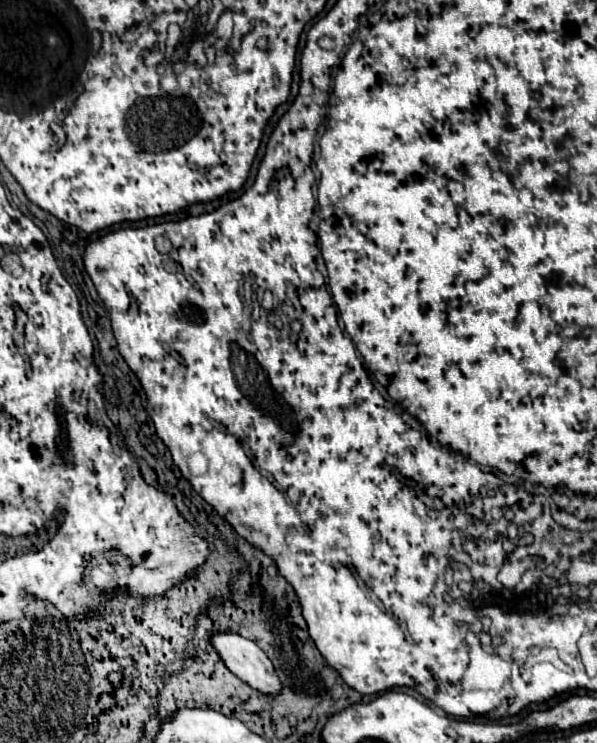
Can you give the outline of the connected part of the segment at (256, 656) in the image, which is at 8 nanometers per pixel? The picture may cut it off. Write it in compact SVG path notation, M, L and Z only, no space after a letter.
M221 634L213 636L211 642L215 644L215 650L223 658L225 666L245 684L265 696L279 694L279 676L267 654L253 640L243 638L239 634Z

